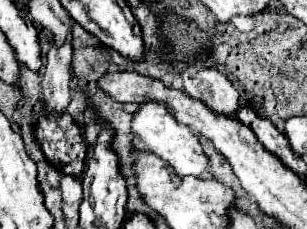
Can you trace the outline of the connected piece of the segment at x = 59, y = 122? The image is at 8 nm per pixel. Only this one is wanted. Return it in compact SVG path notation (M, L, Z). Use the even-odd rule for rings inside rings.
M42 115L36 127L36 139L46 159L64 175L82 177L86 161L86 143L80 125L68 115Z

